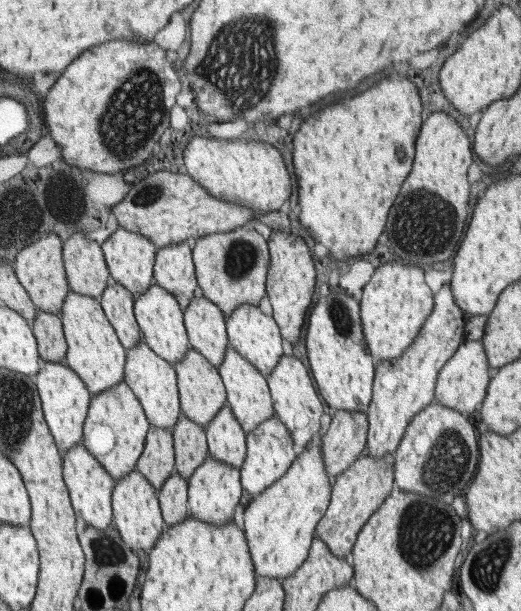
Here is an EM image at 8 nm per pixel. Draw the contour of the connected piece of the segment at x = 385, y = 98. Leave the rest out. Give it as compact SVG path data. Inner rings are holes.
M390 73L370 89L324 107L300 123L292 153L302 210L299 219L316 243L328 248L332 259L348 261L350 255L364 255L374 249L388 211L413 169L420 115L418 86L398 73Z

